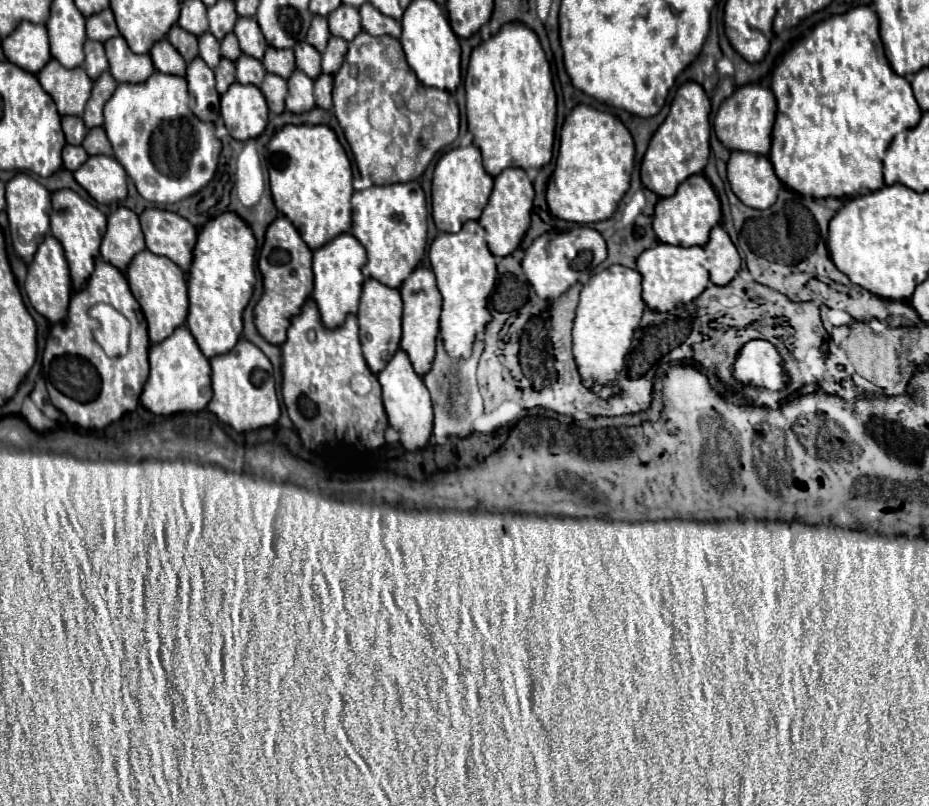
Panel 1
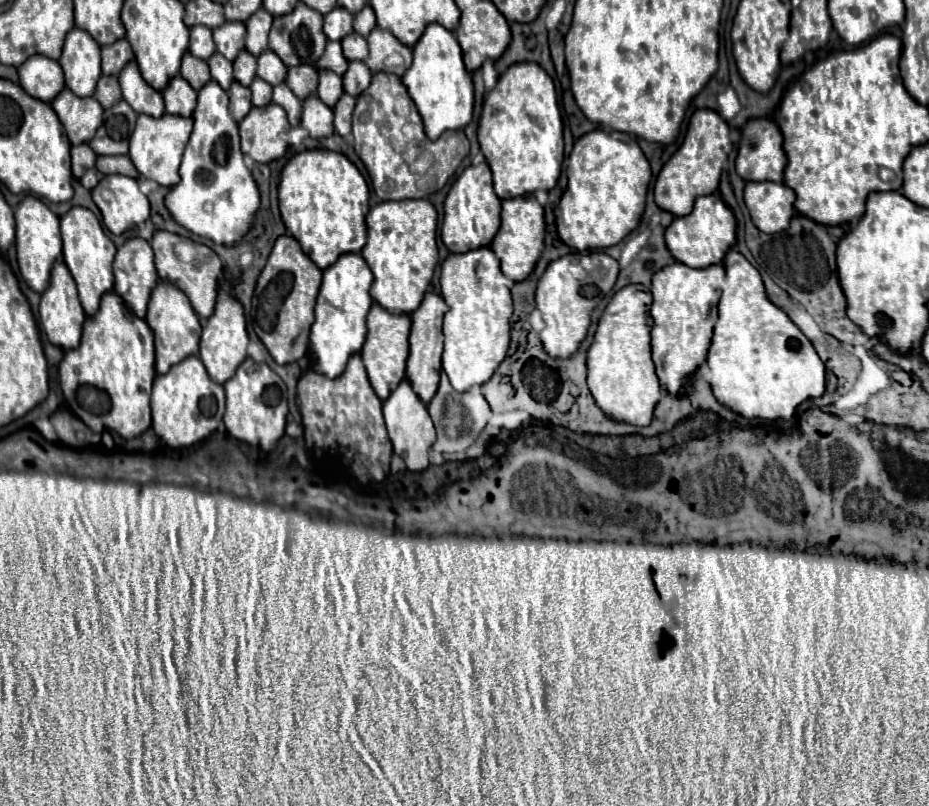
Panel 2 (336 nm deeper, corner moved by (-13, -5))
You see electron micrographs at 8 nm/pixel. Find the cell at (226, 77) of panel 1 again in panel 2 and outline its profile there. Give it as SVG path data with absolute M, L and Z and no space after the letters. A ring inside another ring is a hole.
M234 81L234 85L228 91L230 95L230 113L236 121L242 121L242 117L246 117L246 113L252 109L252 101L250 101L250 89L244 85L238 85Z

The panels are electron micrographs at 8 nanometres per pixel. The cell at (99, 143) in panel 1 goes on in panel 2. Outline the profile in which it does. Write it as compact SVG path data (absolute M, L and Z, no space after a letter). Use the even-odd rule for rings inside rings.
M102 155L96 159L96 169L104 175L112 175L112 173L120 173L132 179L140 179L140 173L136 171L136 167L132 165L128 155Z

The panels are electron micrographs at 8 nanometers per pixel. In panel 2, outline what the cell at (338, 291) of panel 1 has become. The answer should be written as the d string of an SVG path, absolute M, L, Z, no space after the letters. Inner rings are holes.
M358 253L342 255L324 271L316 299L316 319L310 327L310 347L306 357L306 365L320 375L328 379L338 377L346 369L350 355L362 349L366 339L366 315L372 305L372 297L368 293L372 281L374 277L370 273L370 267Z

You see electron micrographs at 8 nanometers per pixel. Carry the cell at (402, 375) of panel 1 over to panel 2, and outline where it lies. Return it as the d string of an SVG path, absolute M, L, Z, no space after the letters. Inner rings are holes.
M406 379L384 401L384 419L386 419L386 427L388 427L388 435L390 435L394 453L404 459L406 469L424 471L430 465L428 451L436 441L436 431L434 431L432 419L430 419L430 415L426 411L426 405L412 391L412 387L410 387L410 383Z

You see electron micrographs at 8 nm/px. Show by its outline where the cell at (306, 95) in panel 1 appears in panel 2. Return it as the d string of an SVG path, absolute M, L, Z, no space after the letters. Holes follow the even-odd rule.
M312 95L312 97L308 97L304 101L304 115L302 115L302 123L300 125L314 139L330 137L334 133L332 109L328 105L324 105L316 95Z

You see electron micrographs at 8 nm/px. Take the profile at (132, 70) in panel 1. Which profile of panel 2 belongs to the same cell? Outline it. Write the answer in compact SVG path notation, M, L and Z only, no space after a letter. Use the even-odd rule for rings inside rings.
M132 61L128 67L118 77L120 87L122 87L122 97L124 101L142 115L150 117L162 117L164 115L164 99L162 93L152 89L140 75L136 61Z

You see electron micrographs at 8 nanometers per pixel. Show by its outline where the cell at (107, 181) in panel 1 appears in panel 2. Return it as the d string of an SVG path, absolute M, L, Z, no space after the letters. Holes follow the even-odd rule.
M104 177L92 189L92 201L102 213L102 223L114 235L122 235L150 217L150 203L132 177Z

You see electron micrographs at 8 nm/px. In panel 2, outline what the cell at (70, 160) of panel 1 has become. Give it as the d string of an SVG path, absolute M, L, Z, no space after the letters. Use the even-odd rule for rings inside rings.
M94 167L94 169L88 169L88 171L82 175L80 183L82 183L86 189L94 189L100 179L102 179L102 173L98 173L98 169Z

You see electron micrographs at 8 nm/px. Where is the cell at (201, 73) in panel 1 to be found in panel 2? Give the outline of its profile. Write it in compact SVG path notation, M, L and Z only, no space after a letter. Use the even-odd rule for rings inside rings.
M216 81L206 83L198 91L198 105L192 119L194 129L184 149L180 183L170 187L164 205L170 219L180 227L210 239L216 245L234 247L254 227L254 217L260 207L260 191L252 173L244 165L238 123L228 111L228 95Z

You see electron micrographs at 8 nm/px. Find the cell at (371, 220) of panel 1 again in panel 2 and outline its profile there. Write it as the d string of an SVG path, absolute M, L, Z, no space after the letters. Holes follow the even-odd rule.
M426 199L384 201L368 213L368 243L362 257L374 273L370 295L386 311L410 315L418 309L438 261L436 219L436 209Z

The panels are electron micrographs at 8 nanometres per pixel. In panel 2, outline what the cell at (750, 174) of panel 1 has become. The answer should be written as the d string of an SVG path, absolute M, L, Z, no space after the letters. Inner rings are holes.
M746 183L744 189L752 223L768 235L788 229L794 215L794 199L794 191L784 183Z

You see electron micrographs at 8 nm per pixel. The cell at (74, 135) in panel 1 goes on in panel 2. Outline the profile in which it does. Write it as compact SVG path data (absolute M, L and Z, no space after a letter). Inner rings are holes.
M74 145L72 147L72 173L76 179L82 177L82 173L96 163L96 153L88 145Z

